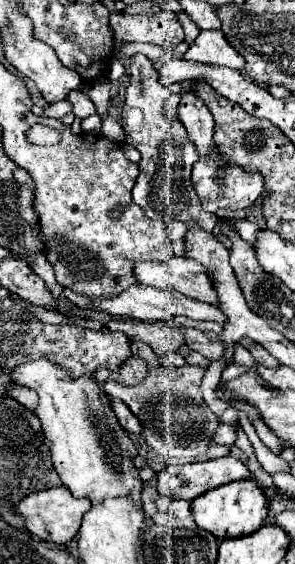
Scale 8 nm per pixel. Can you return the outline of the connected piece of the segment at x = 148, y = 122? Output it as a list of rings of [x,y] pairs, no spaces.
[[[134,54],[122,108],[124,132],[128,138],[132,138],[136,150],[142,154],[140,176],[134,184],[132,198],[146,212],[148,218],[158,218],[164,222],[168,222],[170,218],[178,218],[182,222],[194,220],[194,224],[202,224],[202,228],[208,228],[212,232],[218,218],[204,210],[190,180],[192,164],[198,160],[198,150],[190,142],[186,128],[180,122],[164,116],[162,104],[168,94],[170,92],[164,84],[160,84],[158,72],[154,70],[152,62],[142,54]]]

